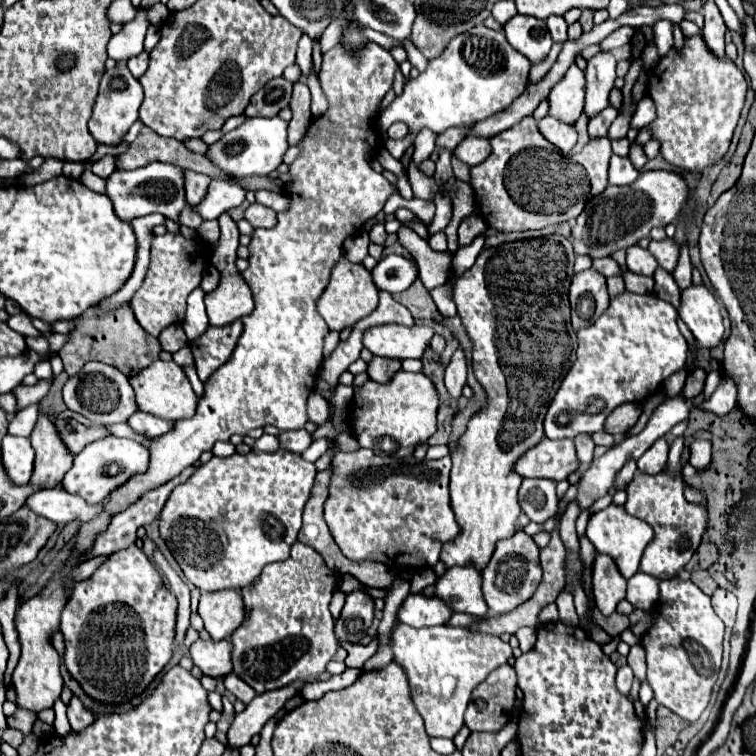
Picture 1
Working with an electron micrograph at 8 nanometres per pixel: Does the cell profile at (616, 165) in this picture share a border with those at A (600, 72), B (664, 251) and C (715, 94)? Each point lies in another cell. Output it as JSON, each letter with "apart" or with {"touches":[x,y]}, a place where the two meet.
{"A":"apart","B":"apart","C":"apart"}

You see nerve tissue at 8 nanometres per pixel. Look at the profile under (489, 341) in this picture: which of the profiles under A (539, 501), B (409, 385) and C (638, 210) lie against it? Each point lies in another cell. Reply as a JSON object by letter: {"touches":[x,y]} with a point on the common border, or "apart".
{"A":{"touches":[517,496]},"B":"apart","C":{"touches":[572,248]}}

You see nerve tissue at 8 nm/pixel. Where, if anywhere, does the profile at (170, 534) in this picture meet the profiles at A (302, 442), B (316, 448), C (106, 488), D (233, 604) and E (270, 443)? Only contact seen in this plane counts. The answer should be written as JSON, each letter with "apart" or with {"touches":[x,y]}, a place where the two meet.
{"A":{"touches":[290,450]},"B":{"touches":[305,459]},"C":"apart","D":{"touches":[222,590]},"E":{"touches":[265,450]}}

